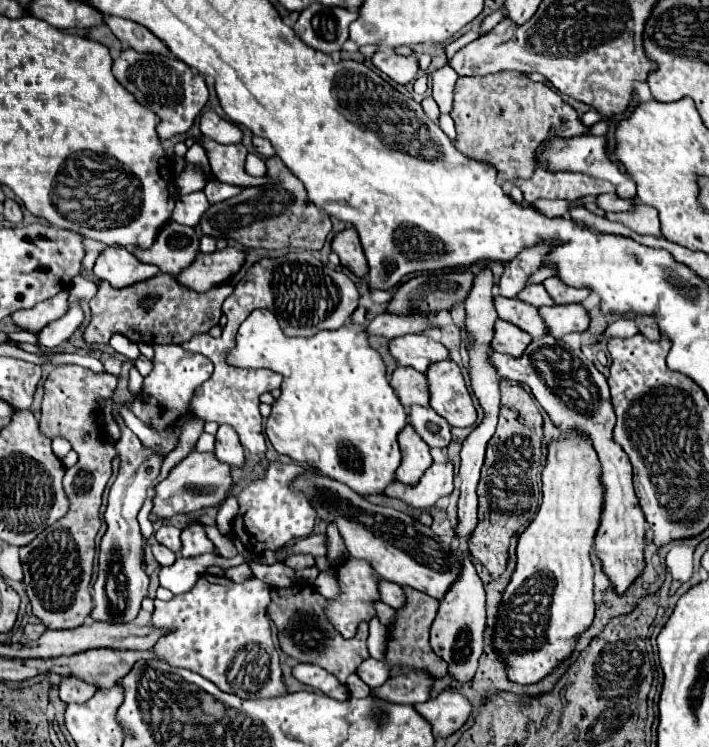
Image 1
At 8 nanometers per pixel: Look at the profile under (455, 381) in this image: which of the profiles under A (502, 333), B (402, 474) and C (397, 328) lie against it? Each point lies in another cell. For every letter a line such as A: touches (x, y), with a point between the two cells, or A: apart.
A: apart
B: apart
C: apart

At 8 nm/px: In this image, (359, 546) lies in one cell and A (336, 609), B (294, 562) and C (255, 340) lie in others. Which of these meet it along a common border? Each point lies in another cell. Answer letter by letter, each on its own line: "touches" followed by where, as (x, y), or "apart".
A: touches (368, 563)
B: apart
C: touches (334, 478)

